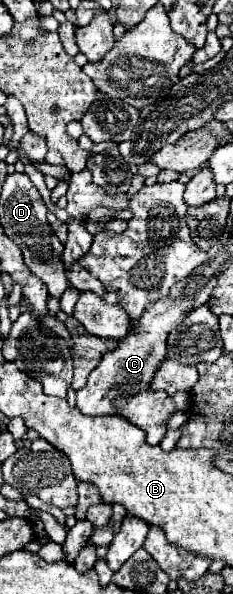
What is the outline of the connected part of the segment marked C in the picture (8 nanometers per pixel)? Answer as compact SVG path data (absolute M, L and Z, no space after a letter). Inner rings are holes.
M210 279L208 283L204 283L202 287L198 287L194 291L188 291L188 289L184 289L184 287L180 287L176 283L176 287L172 287L166 297L146 305L142 317L138 321L134 321L134 327L128 333L128 337L120 339L116 349L108 351L102 357L98 367L90 373L88 383L82 389L76 391L78 409L82 413L88 413L88 415L116 413L114 399L118 399L118 397L134 397L134 395L138 395L142 391L150 391L150 383L152 383L160 363L166 359L166 339L168 339L168 333L172 329L176 329L180 325L180 321L194 307L200 307L200 305L204 305L204 301L208 301L214 283L216 281ZM194 297L196 297L196 305L194 305Z

